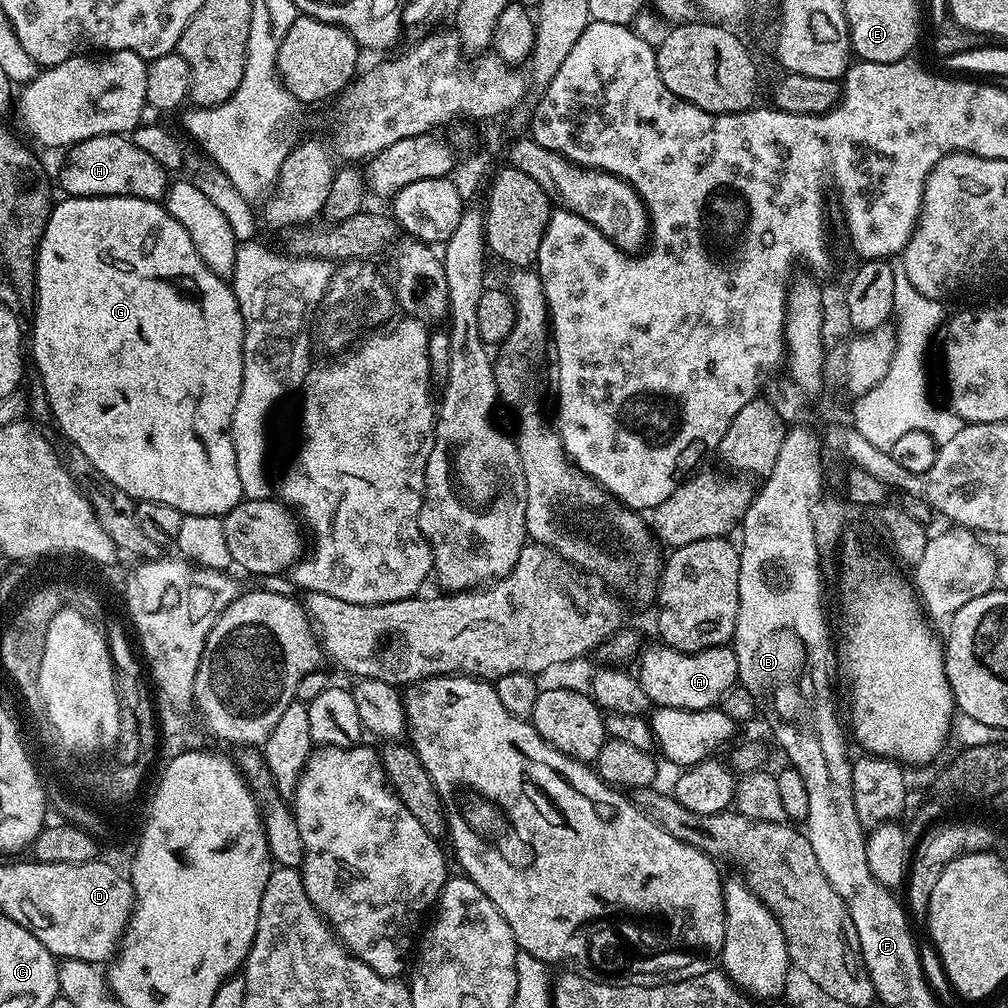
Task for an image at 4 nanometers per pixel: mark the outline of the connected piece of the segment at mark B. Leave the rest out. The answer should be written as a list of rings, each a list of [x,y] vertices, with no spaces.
[[[792,426],[785,431],[784,441],[778,449],[778,458],[774,462],[774,470],[770,475],[763,477],[764,484],[752,497],[752,504],[746,510],[742,521],[744,533],[738,539],[738,548],[740,553],[740,569],[738,570],[738,618],[736,619],[736,629],[732,635],[730,644],[736,649],[738,658],[738,684],[745,687],[746,690],[756,700],[761,709],[768,711],[768,716],[772,719],[772,732],[776,735],[776,740],[780,743],[780,748],[784,751],[784,756],[791,767],[802,774],[802,782],[806,782],[806,795],[810,801],[810,814],[806,821],[806,835],[810,846],[814,846],[814,858],[818,858],[818,866],[822,866],[822,874],[826,874],[826,882],[834,886],[838,898],[848,896],[852,904],[856,904],[856,912],[860,912],[860,900],[876,900],[876,896],[884,896],[888,900],[892,892],[883,888],[874,877],[870,874],[870,868],[866,866],[866,829],[864,825],[858,822],[858,814],[854,810],[854,790],[852,789],[852,762],[853,757],[848,756],[848,748],[844,742],[844,736],[840,730],[840,722],[836,718],[836,708],[832,702],[832,684],[828,681],[828,626],[824,622],[824,584],[820,581],[820,563],[822,557],[815,546],[814,525],[810,518],[810,512],[815,503],[820,502],[822,497],[822,482],[824,480],[824,460],[820,457],[822,451],[822,440],[819,435],[816,436],[808,428],[798,428]]]

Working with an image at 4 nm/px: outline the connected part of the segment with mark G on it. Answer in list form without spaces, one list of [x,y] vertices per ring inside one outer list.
[[[68,196],[64,201],[57,203],[49,214],[49,220],[46,222],[45,232],[41,236],[41,242],[36,250],[36,291],[34,305],[36,304],[36,321],[32,324],[32,336],[30,332],[30,360],[36,363],[36,368],[40,371],[40,384],[44,387],[44,396],[48,399],[48,404],[52,407],[52,416],[56,419],[58,427],[64,431],[64,436],[69,441],[71,447],[77,448],[86,456],[91,464],[91,471],[99,474],[114,486],[120,487],[129,496],[137,501],[153,500],[154,502],[166,502],[166,506],[174,506],[178,511],[189,516],[194,514],[206,514],[207,516],[223,517],[234,506],[238,506],[243,497],[242,482],[238,478],[238,462],[236,461],[236,451],[234,442],[229,429],[232,427],[232,416],[236,413],[236,407],[240,402],[242,394],[242,378],[244,377],[244,323],[240,307],[236,301],[236,296],[232,293],[231,283],[225,277],[214,274],[206,262],[194,250],[194,242],[190,242],[190,234],[182,230],[178,222],[164,207],[163,203],[154,200],[143,200],[133,196]]]

